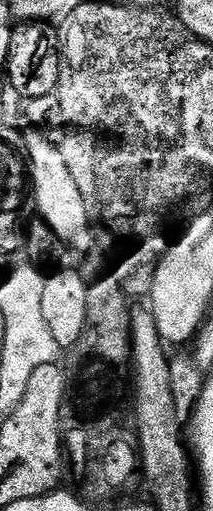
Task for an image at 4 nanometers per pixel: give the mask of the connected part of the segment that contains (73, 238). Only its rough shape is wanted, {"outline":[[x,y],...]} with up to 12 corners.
{"outline":[[26,146],[35,210],[73,252],[94,231],[59,146]]}

